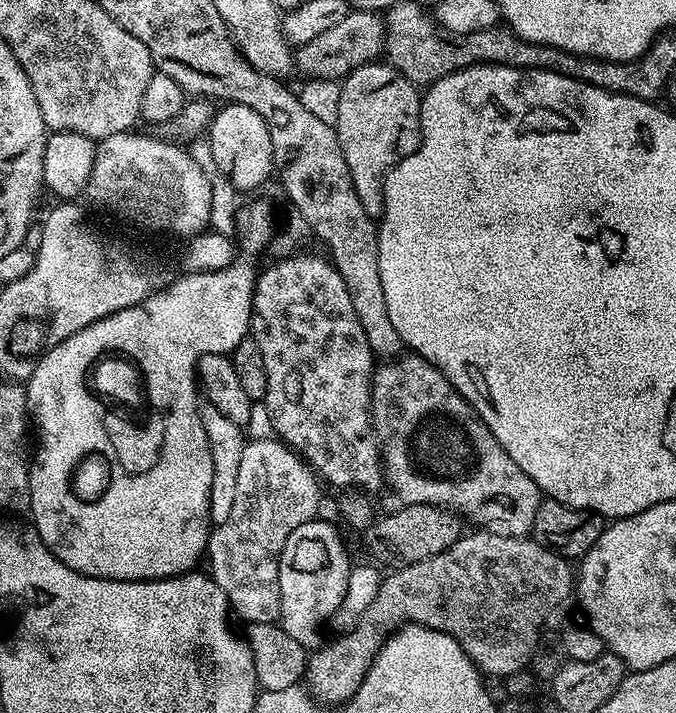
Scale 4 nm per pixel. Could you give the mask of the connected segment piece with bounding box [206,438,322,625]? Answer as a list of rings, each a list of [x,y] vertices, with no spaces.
[[[249,439],[242,450],[242,463],[238,466],[238,486],[234,486],[234,506],[230,506],[230,518],[215,525],[208,538],[207,563],[212,563],[210,575],[226,594],[229,609],[245,625],[274,624],[280,619],[280,587],[278,566],[280,551],[286,546],[286,538],[306,522],[317,519],[320,510],[321,485],[318,477],[283,440]]]

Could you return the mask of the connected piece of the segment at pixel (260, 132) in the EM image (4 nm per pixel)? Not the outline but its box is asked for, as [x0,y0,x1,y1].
[206,103,274,194]

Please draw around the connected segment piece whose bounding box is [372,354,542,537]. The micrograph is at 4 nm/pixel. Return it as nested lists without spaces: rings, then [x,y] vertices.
[[[404,354],[381,364],[384,365],[381,368],[379,365],[372,373],[372,431],[375,432],[380,445],[380,463],[384,469],[386,488],[389,488],[400,499],[401,505],[432,504],[436,508],[446,508],[459,514],[465,521],[473,520],[476,523],[473,525],[489,532],[497,532],[499,536],[527,537],[534,526],[534,514],[538,514],[538,506],[542,499],[540,487],[529,476],[522,474],[522,470],[518,470],[514,458],[510,458],[510,454],[506,454],[506,450],[502,450],[498,438],[494,438],[494,434],[490,434],[486,422],[482,422],[480,415],[472,409],[472,404],[466,402],[466,398],[462,398],[462,394],[458,394],[458,390],[444,377],[444,373],[439,372],[430,361],[423,360],[421,356]]]

